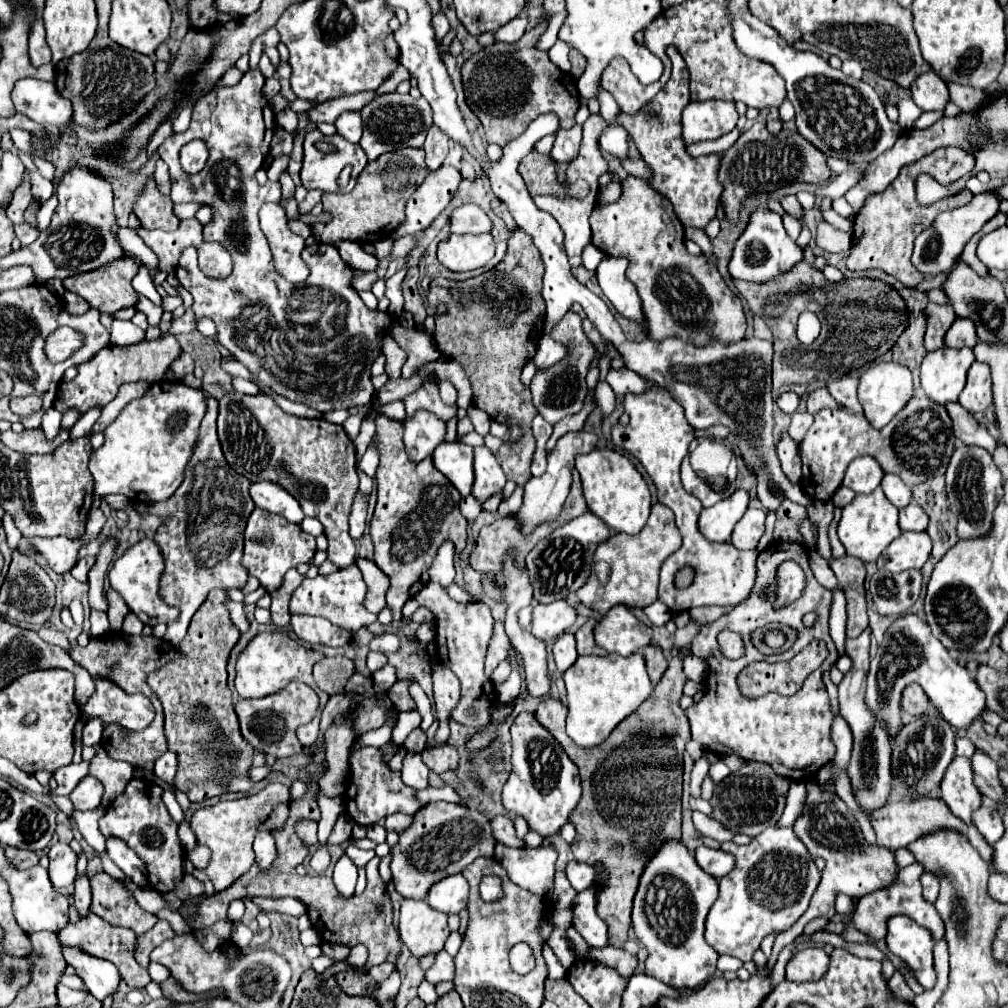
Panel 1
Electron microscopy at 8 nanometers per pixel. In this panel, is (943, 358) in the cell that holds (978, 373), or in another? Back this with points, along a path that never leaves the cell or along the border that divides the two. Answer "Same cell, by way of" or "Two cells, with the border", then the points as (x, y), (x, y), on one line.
Two cells, with the border (958, 402), (958, 399), (960, 398), (960, 393), (962, 393), (967, 383), (968, 369), (970, 369), (972, 363), (975, 360)

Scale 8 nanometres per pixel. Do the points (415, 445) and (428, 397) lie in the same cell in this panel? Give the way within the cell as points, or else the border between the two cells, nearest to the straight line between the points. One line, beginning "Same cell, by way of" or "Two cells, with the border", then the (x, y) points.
Two cells, with the border (405, 420), (410, 419), (417, 410), (427, 409), (446, 422)

